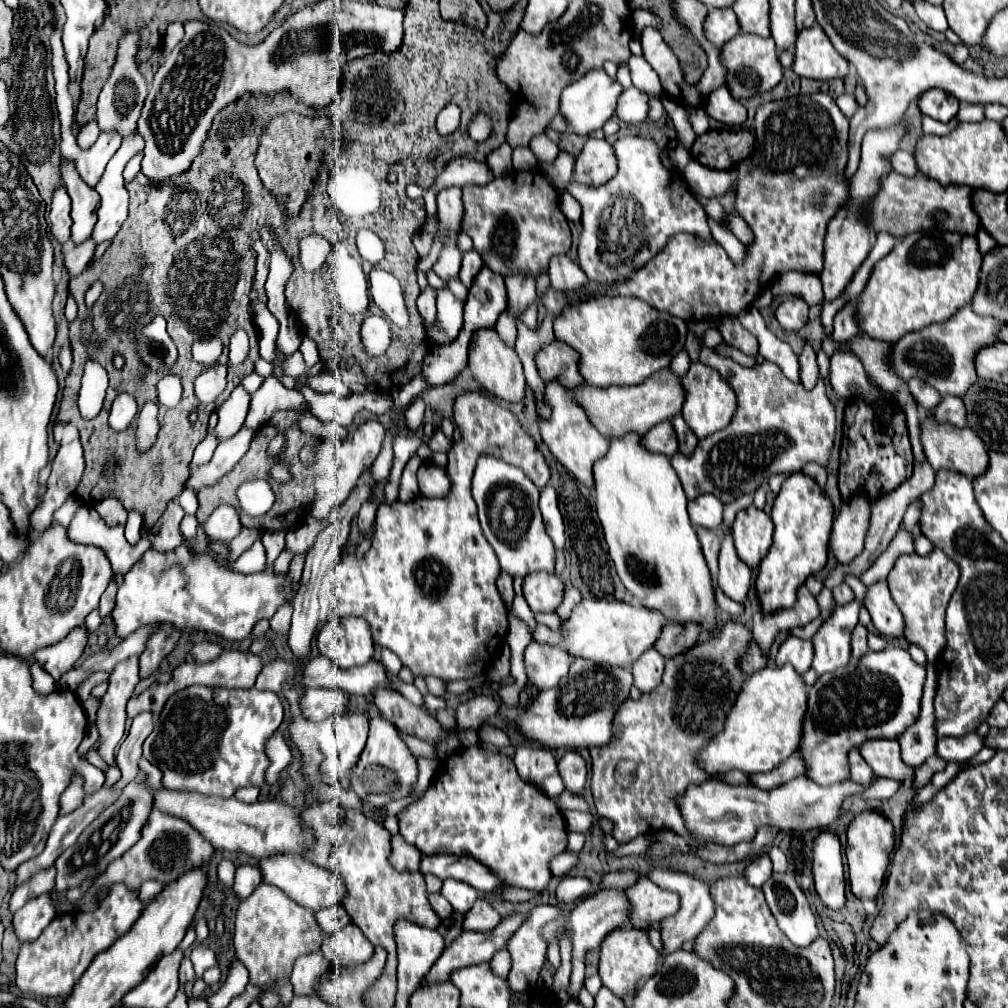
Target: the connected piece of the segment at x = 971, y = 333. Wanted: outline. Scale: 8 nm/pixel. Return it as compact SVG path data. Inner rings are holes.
M965 305L945 323L933 323L925 329L907 333L907 337L899 339L893 345L895 371L905 381L909 381L911 377L919 377L927 381L941 395L963 395L977 381L975 367L973 367L975 353L979 353L983 345L995 345L995 341L999 341L995 333L999 333L1003 325L1007 325L1007 321L999 321L997 317L977 315L971 309L971 305Z

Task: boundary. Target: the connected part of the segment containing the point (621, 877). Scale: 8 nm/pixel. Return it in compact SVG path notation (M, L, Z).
M618 871L606 874L601 880L601 888L626 888L634 884L634 880L637 880L637 873L633 871Z

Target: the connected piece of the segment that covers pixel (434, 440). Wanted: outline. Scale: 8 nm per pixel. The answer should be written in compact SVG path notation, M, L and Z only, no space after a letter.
M437 429L435 435L429 441L429 447L437 449L437 451L443 451L443 453L449 453L449 449L453 449L453 441L441 429Z

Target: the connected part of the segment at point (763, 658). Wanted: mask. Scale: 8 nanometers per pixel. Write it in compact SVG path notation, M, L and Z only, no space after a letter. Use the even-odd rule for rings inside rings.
M753 643L753 645L751 645L751 649L747 651L747 655L741 659L741 669L749 675L749 673L755 673L755 671L759 671L759 669L767 667L767 663L769 663L769 657L767 657L767 655L763 655L763 653L761 653L761 649Z

